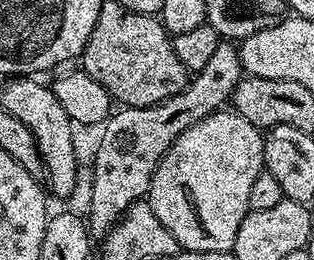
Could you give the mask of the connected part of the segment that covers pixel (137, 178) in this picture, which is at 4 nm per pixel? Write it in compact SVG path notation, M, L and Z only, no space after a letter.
M221 40L210 55L206 68L191 75L188 87L173 98L153 106L125 106L117 109L103 123L103 134L96 159L90 165L93 195L86 215L89 235L96 240L107 239L111 229L127 210L147 195L156 166L186 128L216 113L231 99L241 78L245 77L237 43Z

